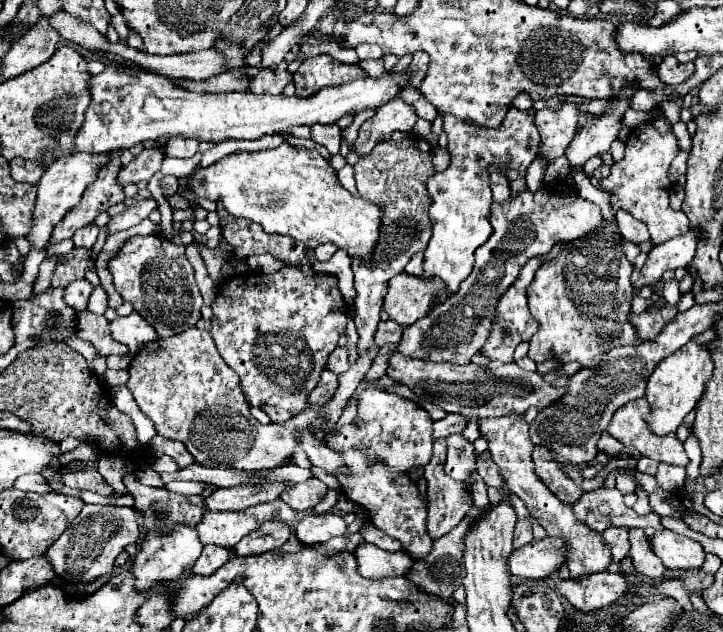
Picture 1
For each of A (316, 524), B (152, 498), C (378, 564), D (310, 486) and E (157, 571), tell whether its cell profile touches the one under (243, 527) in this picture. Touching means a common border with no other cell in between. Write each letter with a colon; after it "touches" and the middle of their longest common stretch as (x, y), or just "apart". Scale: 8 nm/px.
A: touches (298, 521)
B: touches (201, 518)
C: apart
D: touches (290, 506)
E: touches (199, 536)

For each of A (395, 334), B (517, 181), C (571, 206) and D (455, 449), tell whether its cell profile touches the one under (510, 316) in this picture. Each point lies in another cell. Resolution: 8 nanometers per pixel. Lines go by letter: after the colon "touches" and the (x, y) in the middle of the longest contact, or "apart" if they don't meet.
A: apart
B: apart
C: touches (511, 285)
D: apart

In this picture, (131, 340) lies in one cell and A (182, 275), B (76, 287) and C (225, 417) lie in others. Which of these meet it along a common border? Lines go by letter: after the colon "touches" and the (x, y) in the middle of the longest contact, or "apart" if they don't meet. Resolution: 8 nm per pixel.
A: touches (147, 321)
B: apart
C: touches (145, 344)

